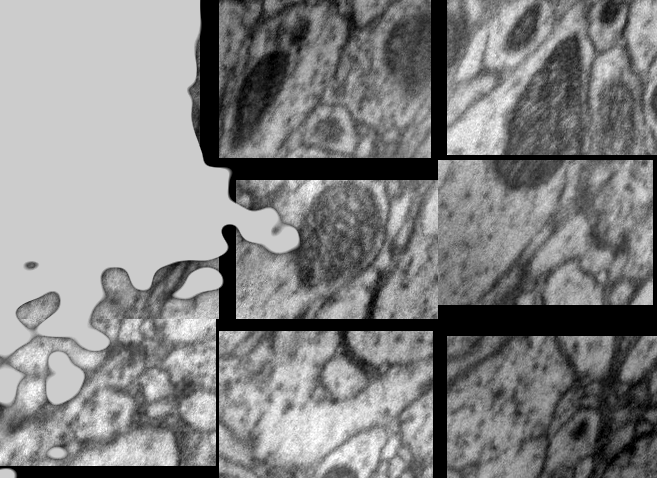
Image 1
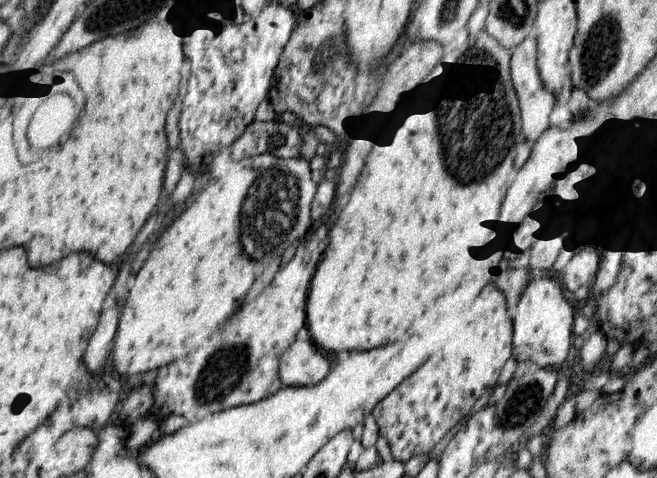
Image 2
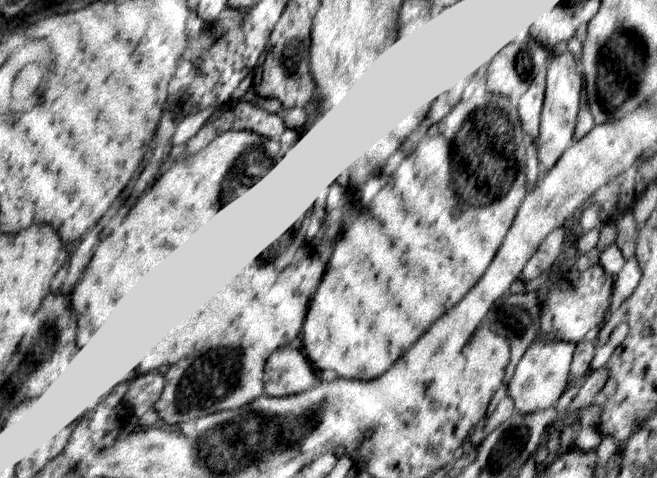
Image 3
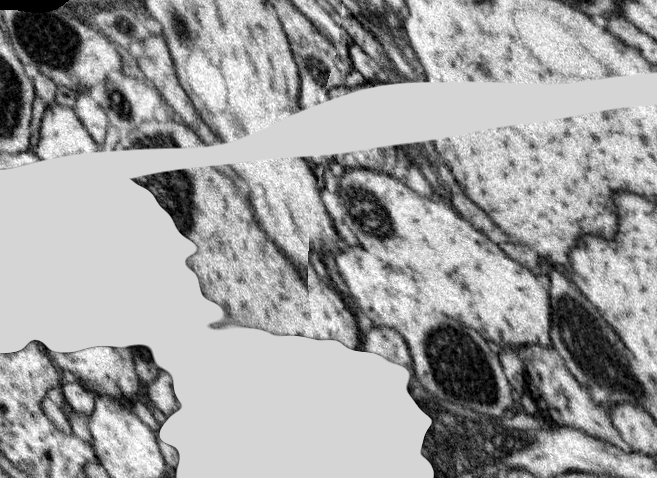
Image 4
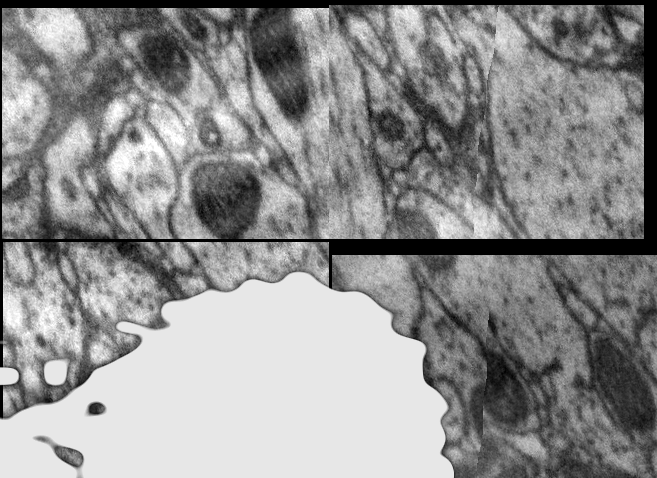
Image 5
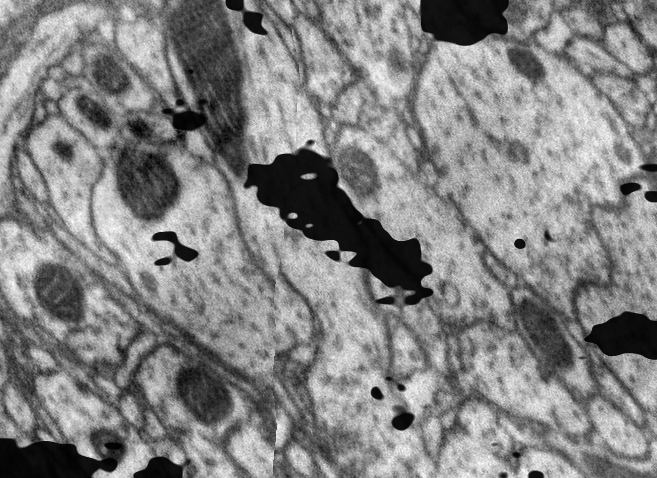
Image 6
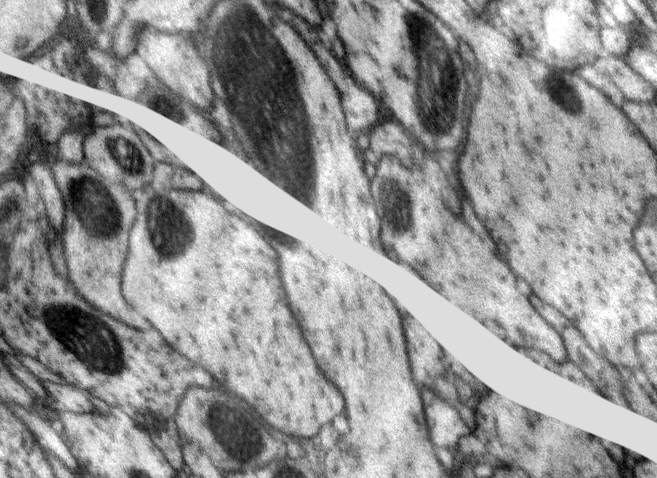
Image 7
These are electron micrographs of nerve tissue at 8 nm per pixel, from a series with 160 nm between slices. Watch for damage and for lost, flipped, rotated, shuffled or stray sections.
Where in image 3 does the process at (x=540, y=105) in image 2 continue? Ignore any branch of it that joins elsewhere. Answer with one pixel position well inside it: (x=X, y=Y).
(x=529, y=104)

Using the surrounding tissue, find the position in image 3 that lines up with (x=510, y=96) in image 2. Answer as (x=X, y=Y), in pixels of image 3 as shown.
(x=527, y=125)

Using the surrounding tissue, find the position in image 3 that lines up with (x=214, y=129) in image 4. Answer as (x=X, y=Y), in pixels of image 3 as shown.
(x=415, y=131)

